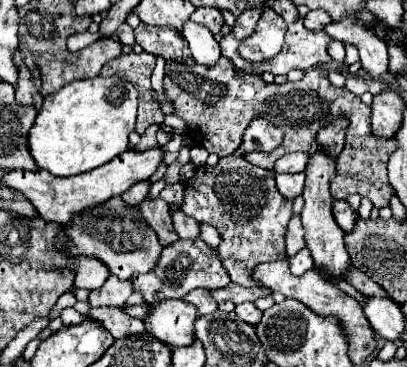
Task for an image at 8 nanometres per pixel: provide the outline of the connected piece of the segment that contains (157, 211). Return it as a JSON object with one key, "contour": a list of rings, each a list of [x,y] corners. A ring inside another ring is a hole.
{"contour":[[[145,197],[145,201],[139,205],[139,209],[141,209],[145,221],[155,229],[163,247],[167,247],[179,239],[173,229],[173,223],[171,223],[169,205],[161,197],[157,197],[157,199]]]}

